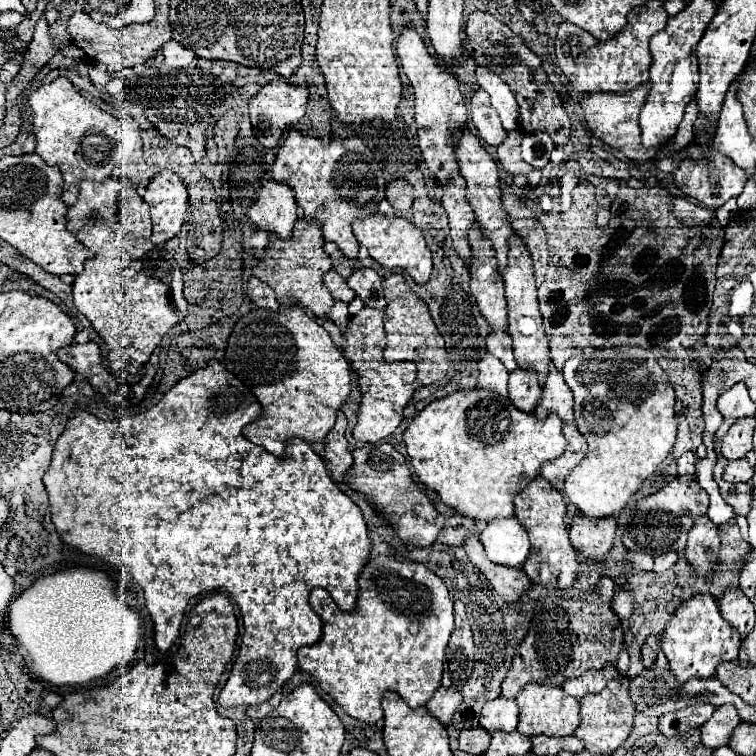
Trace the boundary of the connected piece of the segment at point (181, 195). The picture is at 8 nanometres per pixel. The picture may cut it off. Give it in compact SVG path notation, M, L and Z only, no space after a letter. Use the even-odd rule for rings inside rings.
M160 171L144 193L144 201L152 207L152 241L156 245L172 239L184 219L188 207L188 191L180 177L172 171Z

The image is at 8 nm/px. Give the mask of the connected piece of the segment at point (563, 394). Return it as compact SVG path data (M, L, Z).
M550 363L550 371L548 371L548 377L546 377L546 383L542 385L542 395L540 395L538 407L534 409L534 415L538 419L546 419L546 415L550 411L554 411L554 413L558 413L558 417L562 421L572 423L574 421L572 405L574 405L572 391L564 383L562 373L554 367L554 363Z

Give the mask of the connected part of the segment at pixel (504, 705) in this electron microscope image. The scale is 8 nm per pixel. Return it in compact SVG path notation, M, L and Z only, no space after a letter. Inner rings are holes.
M496 697L482 707L480 725L490 733L494 731L510 733L516 729L516 723L518 723L518 705L514 699Z

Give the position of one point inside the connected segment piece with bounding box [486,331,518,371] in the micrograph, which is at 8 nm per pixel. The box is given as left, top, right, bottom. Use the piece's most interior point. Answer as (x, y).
(498, 342)

